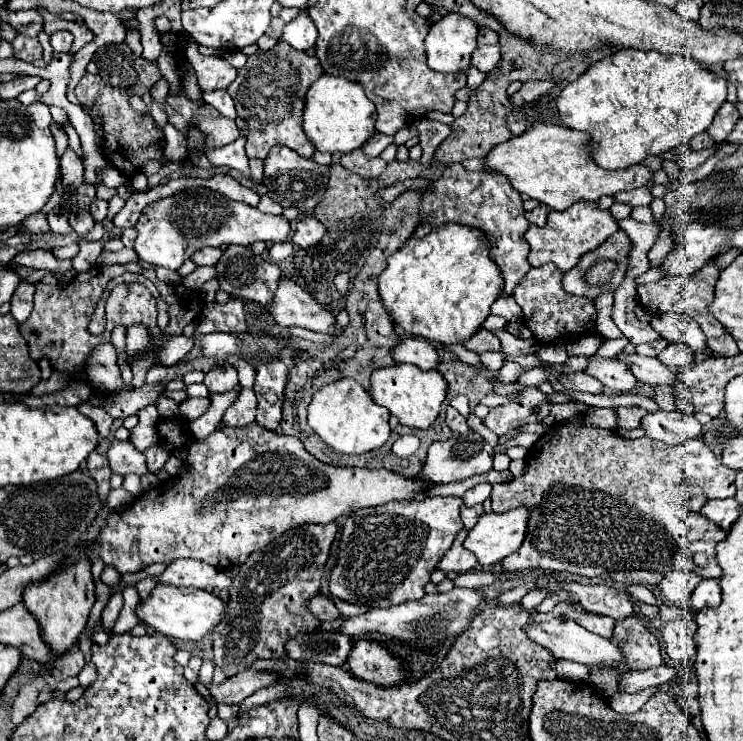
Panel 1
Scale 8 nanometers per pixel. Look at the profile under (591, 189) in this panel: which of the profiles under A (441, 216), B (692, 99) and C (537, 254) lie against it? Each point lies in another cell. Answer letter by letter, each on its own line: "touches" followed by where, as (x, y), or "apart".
A: touches (506, 180)
B: touches (608, 169)
C: touches (572, 204)

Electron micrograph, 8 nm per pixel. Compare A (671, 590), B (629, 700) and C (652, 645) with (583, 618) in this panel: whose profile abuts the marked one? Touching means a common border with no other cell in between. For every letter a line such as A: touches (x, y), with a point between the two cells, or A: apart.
A: apart
B: apart
C: touches (612, 628)

